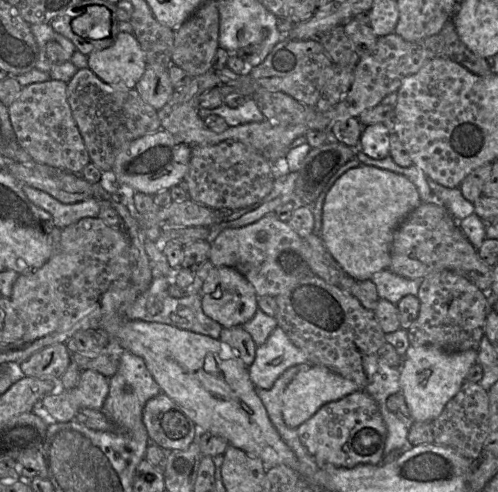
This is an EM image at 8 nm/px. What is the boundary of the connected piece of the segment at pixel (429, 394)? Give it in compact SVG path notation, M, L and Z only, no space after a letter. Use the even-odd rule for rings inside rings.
M434 345L412 346L406 350L400 370L400 386L412 421L432 422L443 411L447 402L454 397L466 380L470 368L477 362L478 350L448 352Z

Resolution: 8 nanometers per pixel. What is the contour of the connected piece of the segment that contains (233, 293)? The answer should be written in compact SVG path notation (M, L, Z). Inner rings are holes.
M215 267L203 281L200 295L205 315L223 328L242 326L252 319L258 309L255 288L242 274L230 267Z

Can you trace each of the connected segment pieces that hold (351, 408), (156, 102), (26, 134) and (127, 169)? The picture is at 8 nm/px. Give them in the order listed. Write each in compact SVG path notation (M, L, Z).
M356 390L339 400L326 403L296 430L301 443L319 468L378 464L387 437L379 407L364 390Z
M160 64L147 65L146 70L135 86L143 101L157 111L171 98L175 89L171 84L168 67Z
M48 80L22 87L16 100L9 106L9 117L17 142L37 163L79 174L90 163L90 157L72 115L67 85L60 80Z
M160 129L132 141L122 150L112 166L112 173L118 185L127 185L134 191L154 195L179 185L188 171L191 147Z

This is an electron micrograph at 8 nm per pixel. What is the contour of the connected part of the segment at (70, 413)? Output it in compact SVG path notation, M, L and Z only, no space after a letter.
M86 369L81 371L80 381L75 388L65 390L56 387L51 394L41 399L41 403L50 422L68 422L75 419L81 408L101 410L108 393L109 378L97 371Z

